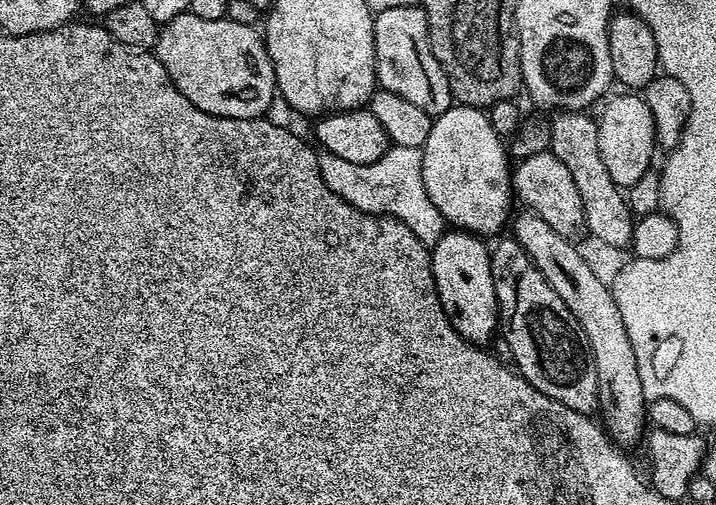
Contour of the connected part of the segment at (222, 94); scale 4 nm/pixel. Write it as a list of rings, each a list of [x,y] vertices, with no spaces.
[[[193,12],[178,14],[169,24],[159,29],[154,45],[156,56],[162,62],[166,74],[178,86],[198,110],[206,110],[206,114],[214,114],[222,118],[242,118],[255,120],[263,117],[264,112],[277,99],[276,75],[272,69],[272,60],[268,56],[268,48],[264,45],[264,37],[253,26],[242,26],[242,22],[234,22],[227,18],[207,20],[198,18]]]

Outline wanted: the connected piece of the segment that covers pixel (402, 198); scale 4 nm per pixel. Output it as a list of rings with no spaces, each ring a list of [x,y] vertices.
[[[414,146],[389,147],[378,162],[355,164],[338,158],[338,154],[321,151],[320,173],[322,182],[330,186],[334,194],[345,204],[354,206],[358,212],[367,212],[373,218],[391,218],[400,220],[404,227],[424,244],[433,245],[446,231],[444,215],[430,202],[426,186],[422,182],[422,151]]]

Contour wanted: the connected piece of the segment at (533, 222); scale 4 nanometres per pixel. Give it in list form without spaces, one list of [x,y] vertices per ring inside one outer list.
[[[527,210],[521,213],[517,220],[515,217],[511,221],[511,235],[517,244],[524,247],[524,253],[552,287],[554,294],[566,302],[566,310],[574,314],[578,326],[582,326],[582,334],[586,334],[598,374],[599,411],[604,412],[603,423],[609,437],[620,446],[632,444],[646,432],[646,397],[642,378],[638,378],[638,358],[634,358],[634,346],[630,346],[612,289],[602,282],[602,278],[596,277],[590,266],[586,266],[586,258],[582,258],[579,247],[569,237],[558,234],[558,230],[542,222],[538,214]]]

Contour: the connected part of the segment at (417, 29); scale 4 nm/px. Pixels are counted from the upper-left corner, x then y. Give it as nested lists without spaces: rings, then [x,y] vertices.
[[[409,2],[406,6],[379,9],[372,21],[376,47],[376,82],[383,91],[407,98],[413,106],[438,117],[453,107],[452,91],[428,37],[428,23],[424,8]]]

